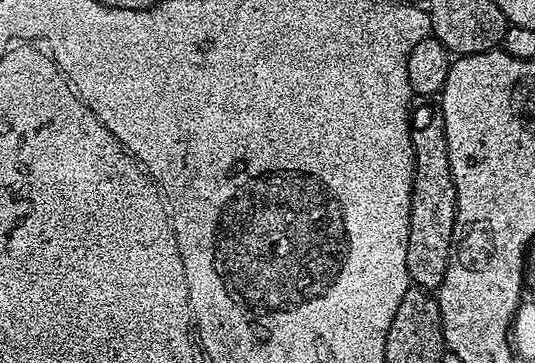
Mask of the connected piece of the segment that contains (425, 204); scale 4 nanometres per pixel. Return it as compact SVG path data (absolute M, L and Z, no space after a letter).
M415 96L410 103L410 138L414 148L414 186L408 227L406 266L417 288L436 291L444 283L454 247L454 220L458 192L448 159L448 139L444 131L442 106L437 100Z

